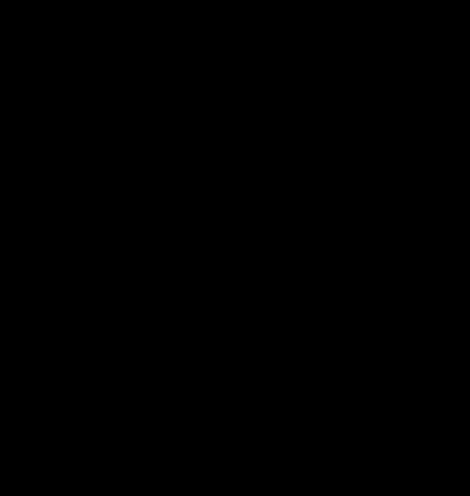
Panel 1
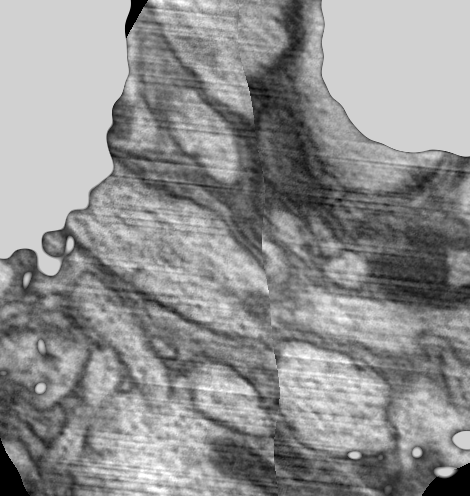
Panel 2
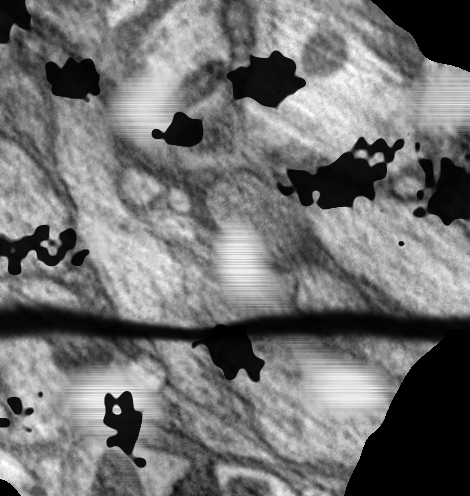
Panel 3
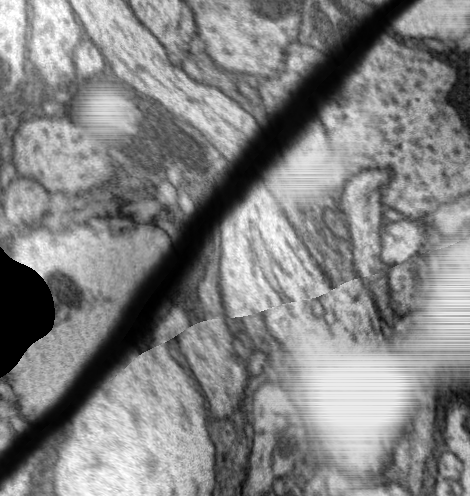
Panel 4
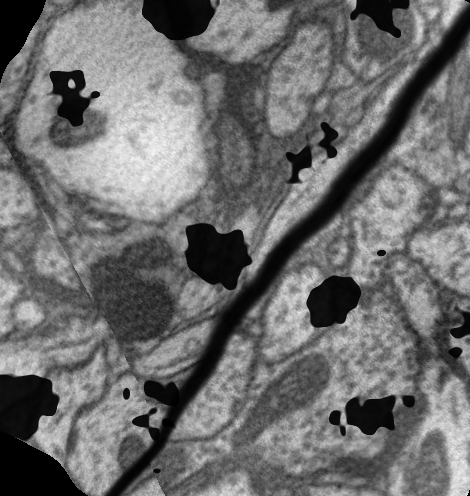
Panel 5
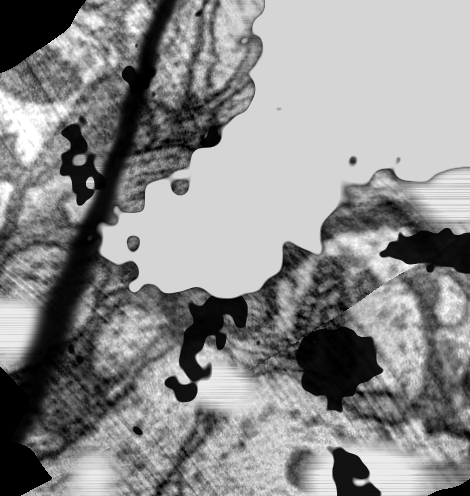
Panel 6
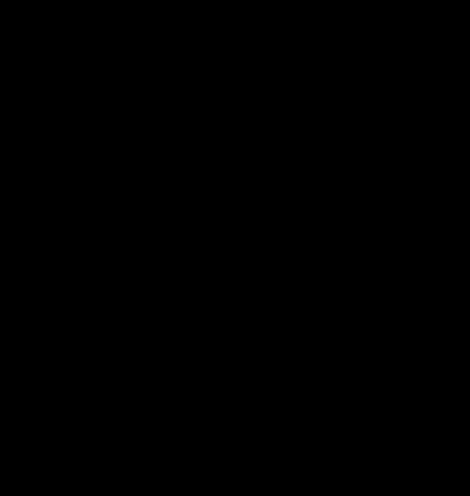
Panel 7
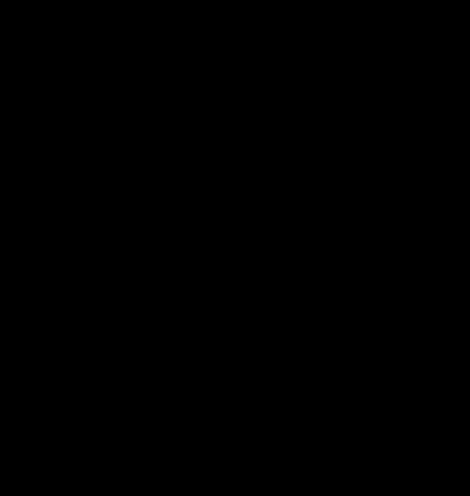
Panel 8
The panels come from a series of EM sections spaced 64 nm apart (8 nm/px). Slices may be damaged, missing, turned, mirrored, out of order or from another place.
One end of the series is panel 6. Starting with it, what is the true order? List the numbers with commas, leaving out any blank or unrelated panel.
6, 3, 4, 2, 5

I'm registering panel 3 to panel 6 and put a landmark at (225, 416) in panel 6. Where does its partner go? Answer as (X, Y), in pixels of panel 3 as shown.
(313, 151)

